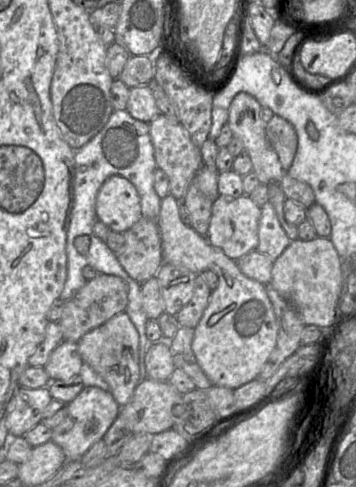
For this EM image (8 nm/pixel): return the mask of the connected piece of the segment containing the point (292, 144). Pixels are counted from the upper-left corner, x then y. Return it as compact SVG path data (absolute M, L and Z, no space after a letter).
M274 115L266 125L266 134L279 156L284 171L288 172L298 146L298 137L294 127L284 118Z

